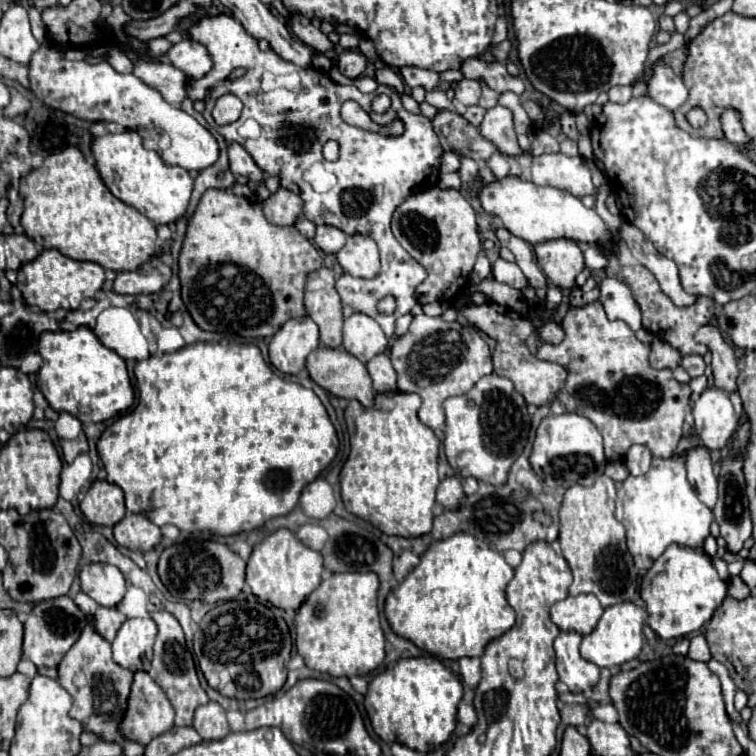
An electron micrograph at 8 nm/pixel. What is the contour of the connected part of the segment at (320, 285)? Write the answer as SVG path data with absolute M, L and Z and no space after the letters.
M319 268L309 274L305 286L305 308L309 318L319 326L319 338L329 348L341 348L343 312L335 290L333 270Z

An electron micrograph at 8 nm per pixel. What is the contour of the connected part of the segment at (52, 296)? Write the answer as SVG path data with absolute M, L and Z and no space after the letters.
M43 250L35 260L23 264L17 272L17 288L29 306L53 312L59 306L77 310L85 298L93 298L105 282L105 270L95 262L79 262L63 256L59 250Z

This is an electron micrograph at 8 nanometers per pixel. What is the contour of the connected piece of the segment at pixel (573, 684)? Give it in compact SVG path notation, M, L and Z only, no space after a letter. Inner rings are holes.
M561 632L555 640L559 680L565 682L571 692L589 692L599 680L599 666L579 654L581 638L577 632Z

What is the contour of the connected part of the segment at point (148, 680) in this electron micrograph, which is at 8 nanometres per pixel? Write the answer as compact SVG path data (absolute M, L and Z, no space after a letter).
M135 672L133 676L133 686L131 686L131 694L129 694L129 704L127 704L127 712L125 712L125 720L121 720L121 736L125 740L133 740L139 744L149 744L155 736L167 732L173 728L173 706L169 704L165 692L159 688L159 684L149 676L149 672Z

